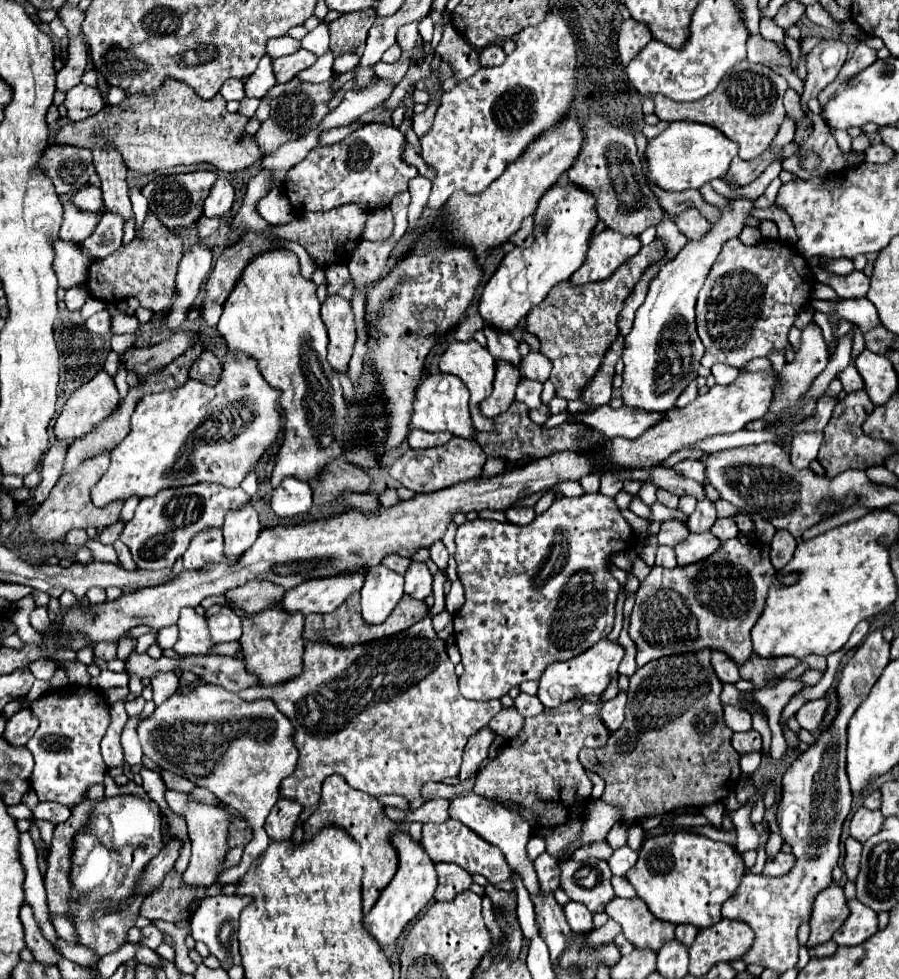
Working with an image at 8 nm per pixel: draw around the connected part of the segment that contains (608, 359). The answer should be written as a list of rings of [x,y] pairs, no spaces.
[[[618,335],[614,345],[608,349],[602,367],[594,375],[594,379],[588,383],[588,387],[582,391],[582,401],[590,403],[592,409],[598,409],[606,405],[612,399],[612,377],[614,377],[614,365],[622,357],[622,347],[624,347],[624,337]]]

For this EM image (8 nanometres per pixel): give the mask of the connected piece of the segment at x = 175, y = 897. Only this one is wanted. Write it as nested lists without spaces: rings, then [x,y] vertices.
[[[170,871],[162,885],[152,891],[140,909],[142,917],[148,917],[150,921],[172,921],[180,923],[192,917],[192,907],[200,907],[202,899],[206,897],[204,887],[188,887],[188,883],[182,881],[182,875],[176,871]]]

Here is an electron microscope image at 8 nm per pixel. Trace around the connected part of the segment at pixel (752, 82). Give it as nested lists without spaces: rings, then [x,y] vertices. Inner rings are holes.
[[[748,61],[738,63],[704,99],[698,99],[696,103],[676,103],[664,95],[656,95],[656,115],[660,121],[674,123],[674,121],[696,121],[706,123],[710,127],[720,129],[728,139],[738,143],[738,155],[740,159],[754,159],[756,155],[762,155],[770,141],[776,137],[778,127],[782,125],[786,113],[782,105],[784,97],[784,83],[786,79],[776,75],[764,65],[754,65]]]

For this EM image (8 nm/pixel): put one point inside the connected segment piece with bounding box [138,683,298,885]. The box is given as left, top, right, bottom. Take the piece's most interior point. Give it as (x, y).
(239, 751)

